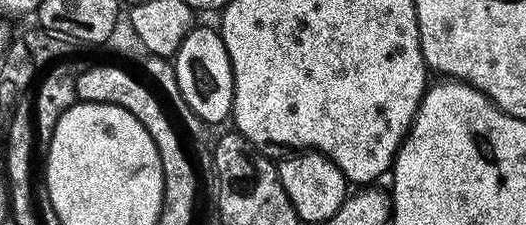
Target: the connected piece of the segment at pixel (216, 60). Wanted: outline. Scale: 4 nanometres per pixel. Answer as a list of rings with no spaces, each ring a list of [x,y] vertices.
[[[197,24],[182,39],[174,58],[174,68],[178,79],[178,91],[184,104],[198,115],[205,126],[220,125],[232,116],[234,103],[234,71],[230,63],[230,55],[226,51],[226,43],[219,32],[208,25]]]

